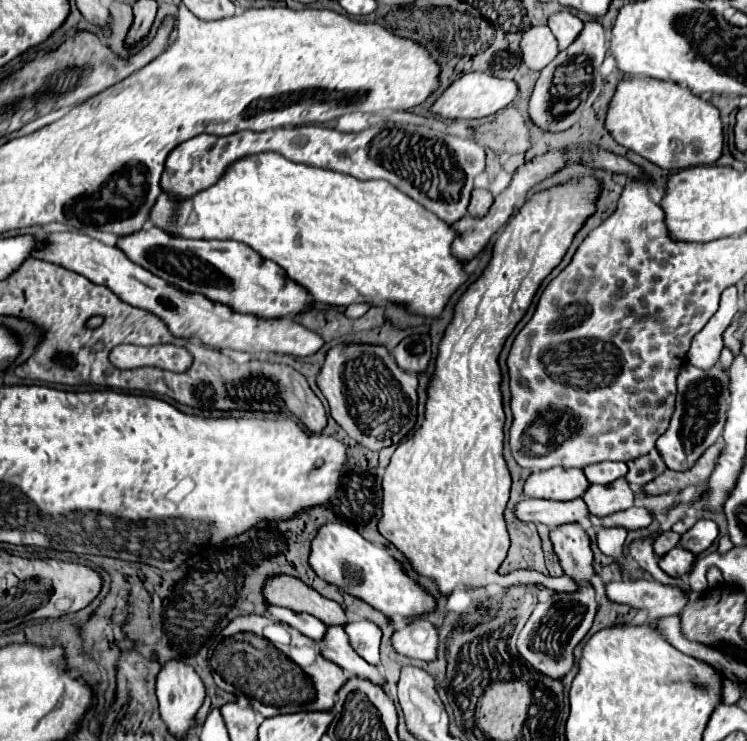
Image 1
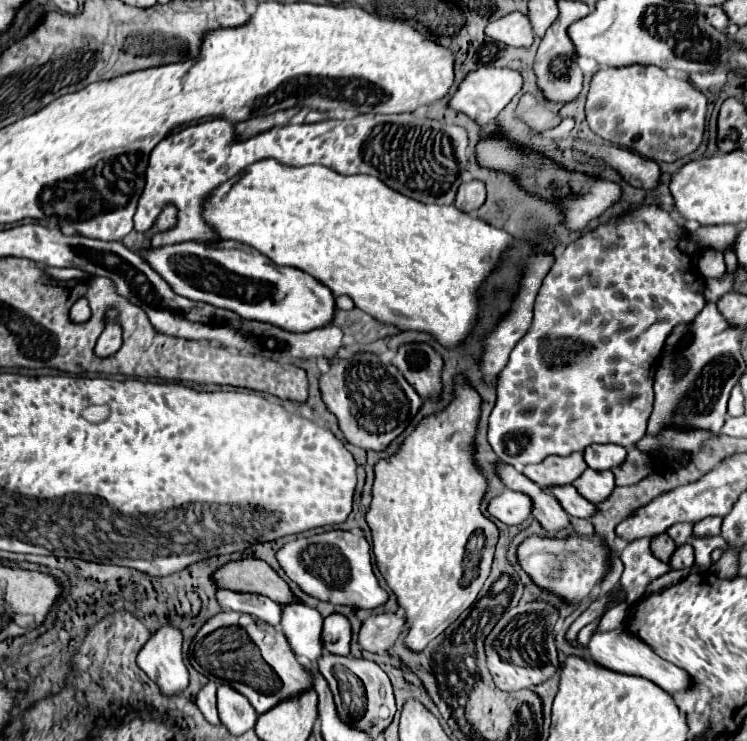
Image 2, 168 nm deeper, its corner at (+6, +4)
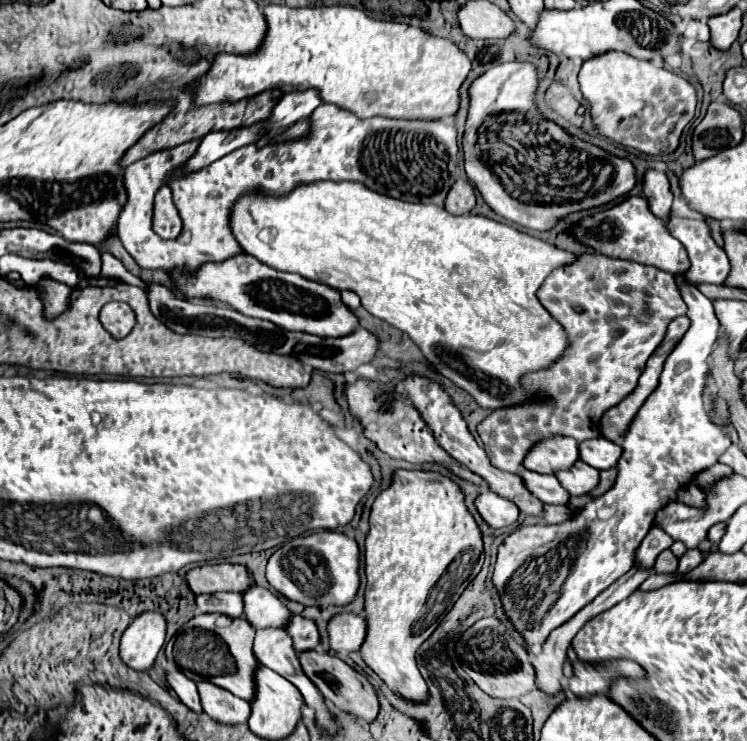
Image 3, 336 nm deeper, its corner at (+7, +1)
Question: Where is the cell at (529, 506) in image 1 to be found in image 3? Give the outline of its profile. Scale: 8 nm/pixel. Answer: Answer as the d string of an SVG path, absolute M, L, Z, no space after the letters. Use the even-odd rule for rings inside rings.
M493 491L479 493L477 499L475 499L475 507L477 507L479 515L483 517L483 521L493 529L513 525L517 521L517 517L519 517L517 505L503 499L503 497L499 497Z

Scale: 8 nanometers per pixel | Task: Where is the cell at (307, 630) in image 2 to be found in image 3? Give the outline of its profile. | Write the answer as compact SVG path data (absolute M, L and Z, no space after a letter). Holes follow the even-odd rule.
M257 583L243 591L243 613L253 627L285 627L285 619L291 615L279 597Z

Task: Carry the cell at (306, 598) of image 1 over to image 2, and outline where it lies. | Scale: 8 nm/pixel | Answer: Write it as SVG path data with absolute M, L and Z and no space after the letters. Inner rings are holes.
M258 558L228 562L222 570L216 572L214 578L218 586L234 592L262 594L280 604L300 602L300 598L290 590L290 586L276 574L276 570L272 570L272 566Z

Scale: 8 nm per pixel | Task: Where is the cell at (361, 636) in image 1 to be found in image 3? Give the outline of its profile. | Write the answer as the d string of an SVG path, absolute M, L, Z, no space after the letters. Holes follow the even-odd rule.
M291 615L285 631L291 635L295 651L307 651L319 645L319 633L317 633L315 623L301 615Z

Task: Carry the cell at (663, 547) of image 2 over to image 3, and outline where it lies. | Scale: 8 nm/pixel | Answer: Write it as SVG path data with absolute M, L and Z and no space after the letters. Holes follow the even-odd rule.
M665 549L659 557L657 557L657 561L655 561L655 573L677 573L677 565L679 565L679 561L677 561L677 557L671 553L671 549Z

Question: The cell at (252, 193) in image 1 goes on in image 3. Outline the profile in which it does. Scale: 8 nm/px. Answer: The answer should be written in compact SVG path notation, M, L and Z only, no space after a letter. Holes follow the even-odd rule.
M345 181L345 183L301 185L299 189L295 189L293 193L289 193L281 199L265 199L265 197L255 195L255 193L245 195L233 207L231 225L233 225L235 237L239 239L239 245L249 255L263 261L265 265L269 265L277 271L297 273L305 279L319 281L319 283L325 283L325 285L329 283L329 287L339 289L339 291L343 291L343 289L355 291L361 297L361 305L369 313L373 313L375 317L379 317L379 319L391 323L393 327L409 333L409 337L419 345L419 349L423 351L427 361L431 361L431 365L441 375L451 379L457 387L461 387L469 395L473 395L475 401L483 409L495 411L495 409L501 409L501 407L513 407L513 405L527 403L531 399L531 393L521 385L521 377L525 377L527 373L549 369L563 355L563 351L567 351L567 347L569 347L569 337L567 337L565 327L549 311L545 311L545 307L537 299L537 291L553 269L575 263L577 257L569 251L557 249L555 245L549 245L549 243L541 241L537 237L525 235L511 225L505 225L505 223L481 217L481 215L451 215L443 207L437 207L437 205L417 205L417 203L397 201L397 199L391 199L387 195L377 195L375 191L369 191L363 183L349 183L349 181Z

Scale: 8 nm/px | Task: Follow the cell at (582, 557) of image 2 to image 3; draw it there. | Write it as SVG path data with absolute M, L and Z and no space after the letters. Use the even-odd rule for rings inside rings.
M675 273L675 279L681 297L689 307L687 317L691 319L691 327L673 349L673 353L667 357L659 387L643 403L623 437L623 453L617 461L617 479L613 487L605 495L591 499L581 511L577 511L571 519L559 525L525 525L515 529L497 549L491 583L495 591L499 591L501 607L507 619L511 621L513 629L521 633L527 647L545 643L553 629L567 623L601 591L605 591L611 583L625 575L635 565L635 551L653 527L655 513L667 503L675 501L677 493L687 487L697 473L715 465L731 445L723 429L709 419L703 403L703 387L709 373L709 355L719 337L719 321L715 317L713 303L695 285L691 285L683 273Z

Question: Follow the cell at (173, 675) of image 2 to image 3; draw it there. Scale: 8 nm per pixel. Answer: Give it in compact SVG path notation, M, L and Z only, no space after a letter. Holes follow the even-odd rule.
M157 611L137 615L123 631L119 657L135 671L147 671L165 645L165 617Z

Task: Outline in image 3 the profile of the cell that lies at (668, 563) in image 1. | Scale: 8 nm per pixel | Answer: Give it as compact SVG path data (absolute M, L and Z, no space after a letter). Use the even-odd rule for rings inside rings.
M689 549L689 551L679 559L679 569L677 569L677 573L681 573L681 575L689 573L689 571L695 569L703 559L705 559L705 555L703 555L699 549Z

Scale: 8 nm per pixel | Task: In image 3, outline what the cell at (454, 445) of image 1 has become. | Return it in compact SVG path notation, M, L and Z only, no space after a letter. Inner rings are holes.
M397 471L395 481L389 489L385 489L373 503L371 517L369 517L369 533L365 539L365 605L363 615L367 621L367 635L359 649L361 659L365 665L391 689L395 695L409 703L427 703L429 691L427 683L421 677L415 661L415 653L421 643L435 631L431 629L433 623L427 625L427 597L437 579L445 573L449 563L462 554L472 549L483 551L481 531L475 519L469 515L461 489L447 477L437 473L425 471Z

